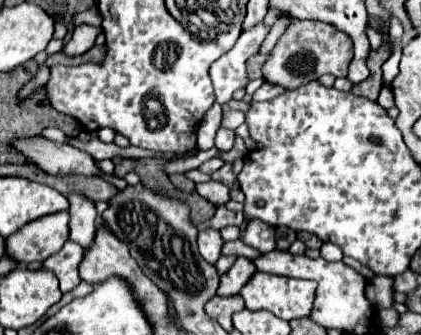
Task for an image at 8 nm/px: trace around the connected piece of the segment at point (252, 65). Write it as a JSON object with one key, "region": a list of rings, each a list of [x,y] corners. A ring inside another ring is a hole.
{"region":[[[257,54],[251,57],[247,61],[246,68],[247,68],[249,80],[262,78],[261,67],[262,64],[267,60],[267,58],[268,58],[268,54],[266,55]]]}

